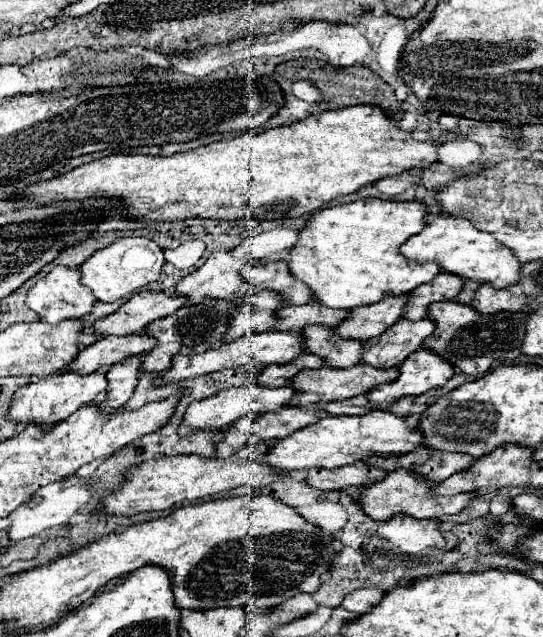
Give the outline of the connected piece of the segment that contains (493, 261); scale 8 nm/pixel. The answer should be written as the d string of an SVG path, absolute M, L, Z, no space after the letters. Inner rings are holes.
M447 214L437 216L431 224L425 226L423 232L411 236L399 250L405 258L411 258L415 262L435 262L443 272L455 274L463 280L475 280L481 284L491 284L493 288L507 288L511 284L517 284L521 274L521 264L513 256L511 250L501 246L497 240L493 240L491 234L479 232L473 228L469 220L463 218L451 218Z

